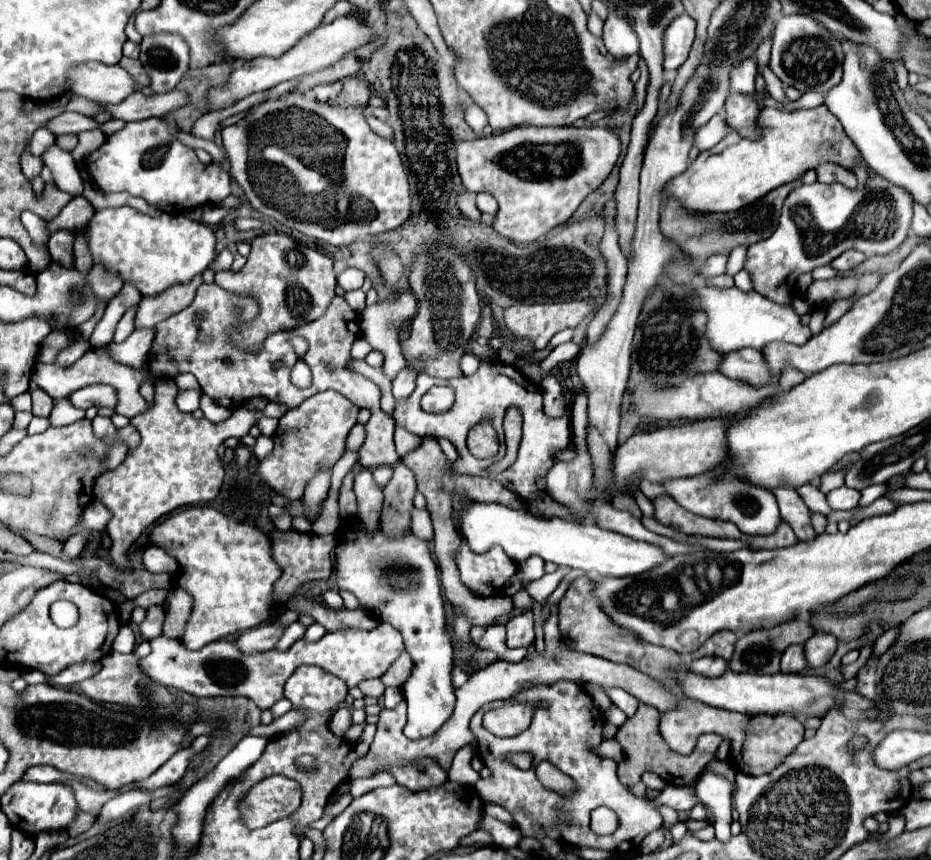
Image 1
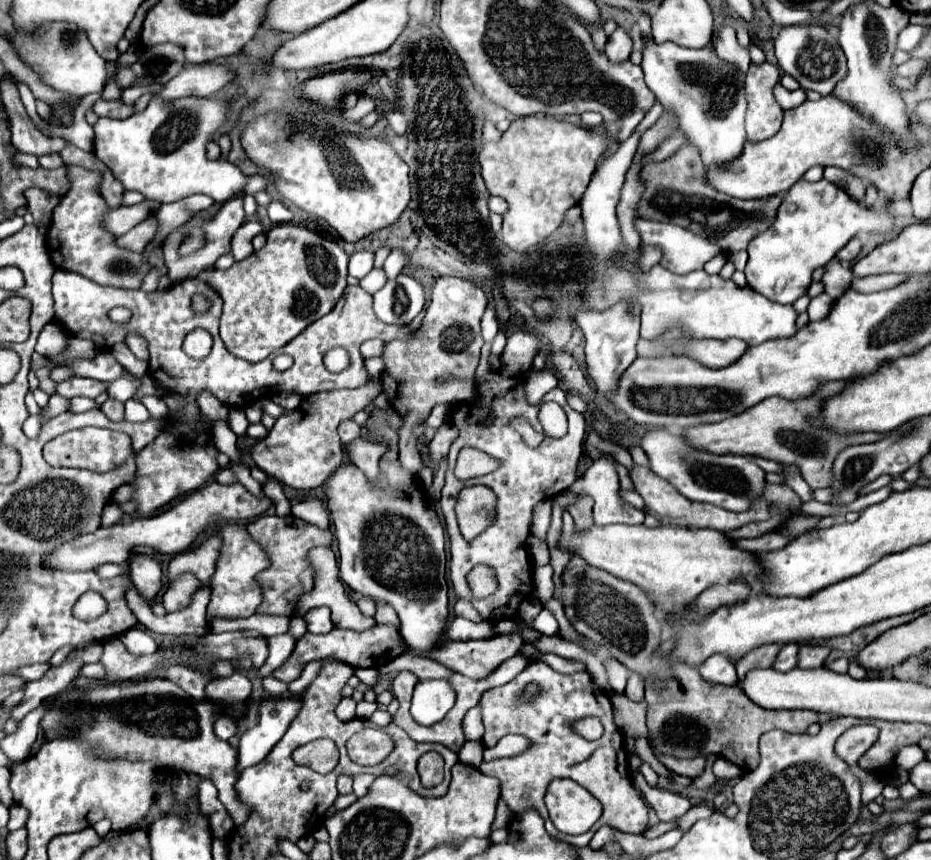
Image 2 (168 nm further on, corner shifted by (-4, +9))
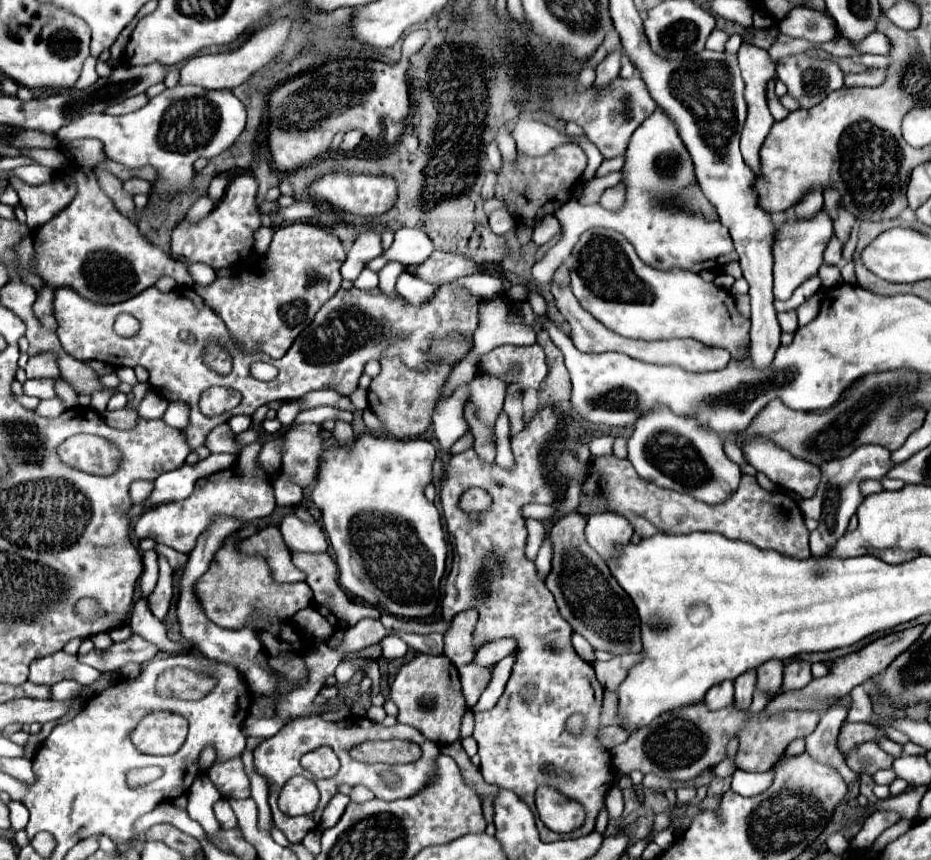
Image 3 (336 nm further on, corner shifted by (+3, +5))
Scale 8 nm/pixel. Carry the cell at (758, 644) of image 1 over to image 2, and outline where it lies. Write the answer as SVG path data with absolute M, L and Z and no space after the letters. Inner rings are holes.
M769 644L769 646L749 650L749 654L745 654L745 658L739 658L735 664L739 678L745 678L745 674L753 668L771 668L779 650L781 650L781 646L777 646L777 644Z

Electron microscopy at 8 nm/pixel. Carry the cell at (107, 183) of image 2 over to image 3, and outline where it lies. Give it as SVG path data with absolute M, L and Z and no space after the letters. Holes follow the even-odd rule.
M130 178L130 180L126 180L124 182L124 188L126 188L126 192L130 192L130 194L150 194L150 182L146 182L146 180L140 180L140 178Z

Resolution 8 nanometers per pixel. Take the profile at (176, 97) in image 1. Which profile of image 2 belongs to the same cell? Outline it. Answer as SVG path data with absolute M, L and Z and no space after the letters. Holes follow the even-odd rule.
M215 64L191 66L191 68L181 70L167 84L163 84L157 96L169 102L177 98L185 98L185 96L195 96L195 98L211 96L217 90L221 90L231 78L233 78L233 72L223 66L215 66Z

